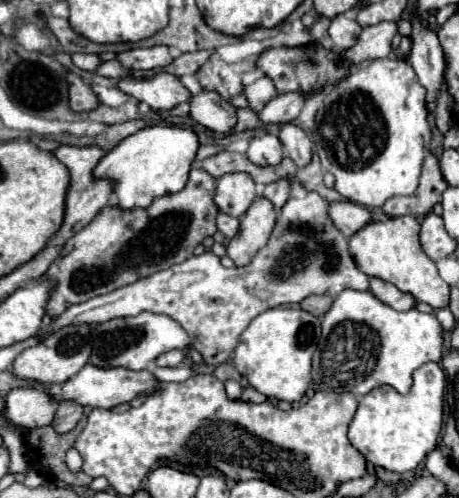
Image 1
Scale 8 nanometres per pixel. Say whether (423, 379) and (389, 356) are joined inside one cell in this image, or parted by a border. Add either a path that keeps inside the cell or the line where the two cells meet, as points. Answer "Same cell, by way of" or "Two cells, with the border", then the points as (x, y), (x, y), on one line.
Two cells, with the border (370, 391), (381, 385), (391, 385), (399, 393), (408, 393), (413, 384), (414, 372), (421, 365), (428, 362), (440, 363)

